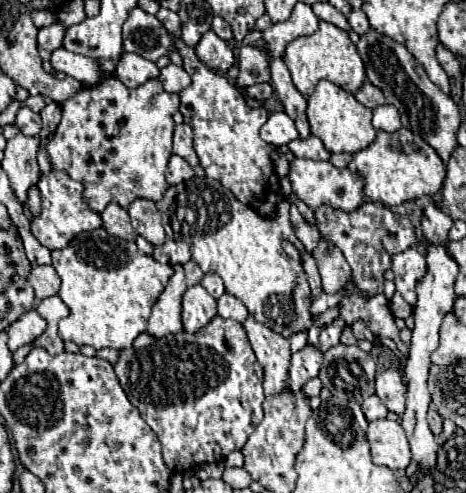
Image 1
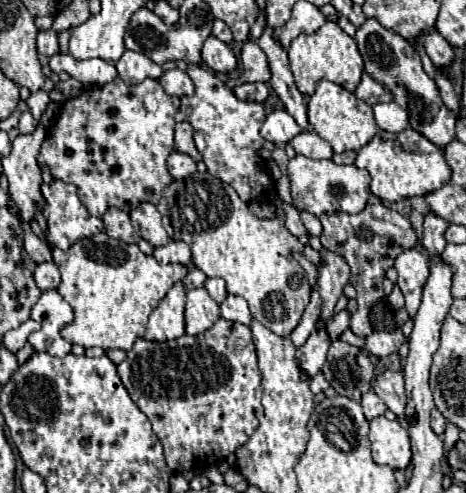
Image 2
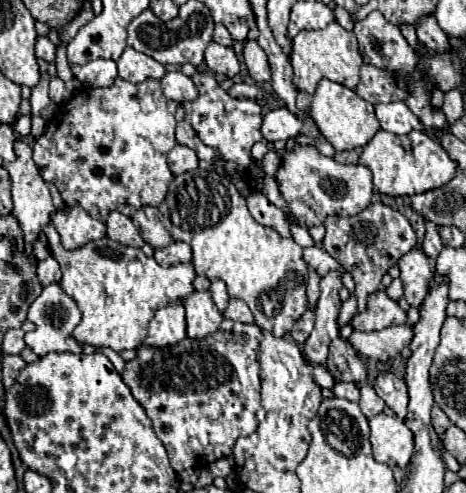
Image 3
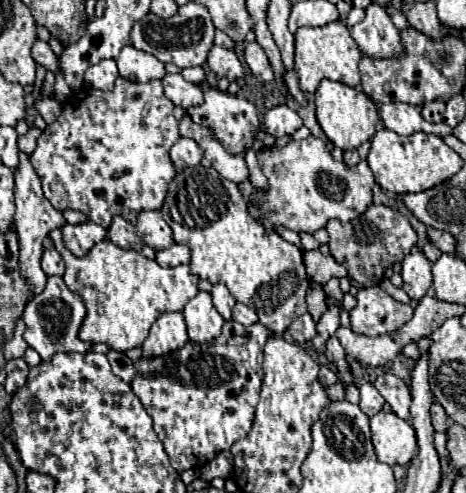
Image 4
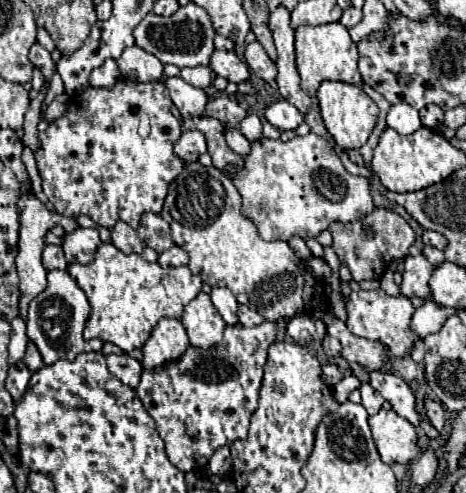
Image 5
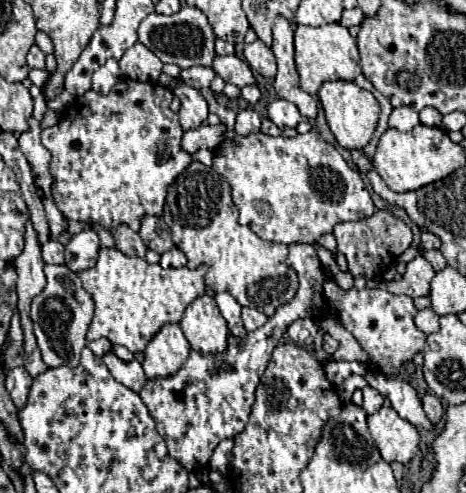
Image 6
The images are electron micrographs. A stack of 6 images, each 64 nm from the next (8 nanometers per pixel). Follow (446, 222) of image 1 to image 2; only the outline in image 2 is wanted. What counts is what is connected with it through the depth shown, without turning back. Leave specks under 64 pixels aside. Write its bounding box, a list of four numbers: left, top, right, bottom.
[422,214,448,258]

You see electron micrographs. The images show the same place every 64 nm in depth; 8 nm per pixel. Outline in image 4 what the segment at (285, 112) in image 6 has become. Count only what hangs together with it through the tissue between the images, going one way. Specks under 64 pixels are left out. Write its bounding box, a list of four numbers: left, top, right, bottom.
[264,104,302,138]

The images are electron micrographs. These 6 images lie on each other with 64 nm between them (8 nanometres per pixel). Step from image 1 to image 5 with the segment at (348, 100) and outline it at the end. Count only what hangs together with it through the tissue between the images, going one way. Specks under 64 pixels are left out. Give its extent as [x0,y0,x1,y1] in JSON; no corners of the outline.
[318,80,378,150]

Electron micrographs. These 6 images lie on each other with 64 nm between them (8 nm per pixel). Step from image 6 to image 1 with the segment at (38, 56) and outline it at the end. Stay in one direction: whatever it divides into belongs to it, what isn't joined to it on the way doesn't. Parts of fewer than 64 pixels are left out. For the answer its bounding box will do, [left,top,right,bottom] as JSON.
[38,24,64,52]

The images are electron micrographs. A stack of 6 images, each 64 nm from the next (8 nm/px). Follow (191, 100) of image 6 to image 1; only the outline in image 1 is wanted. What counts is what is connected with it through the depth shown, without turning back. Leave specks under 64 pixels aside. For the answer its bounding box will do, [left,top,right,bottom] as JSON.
[158,64,192,94]

